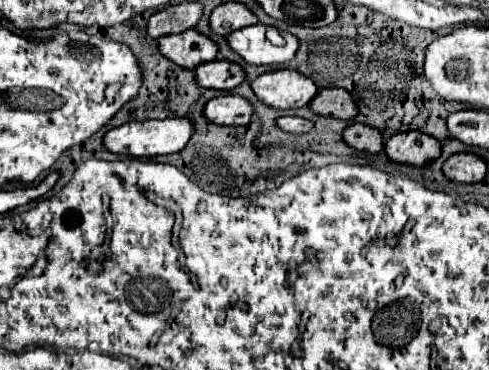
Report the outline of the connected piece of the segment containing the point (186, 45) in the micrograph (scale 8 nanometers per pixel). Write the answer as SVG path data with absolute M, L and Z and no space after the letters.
M185 30L181 34L163 36L159 40L159 48L161 48L161 54L165 54L169 60L189 70L197 68L199 64L213 62L219 50L209 36L197 30Z

